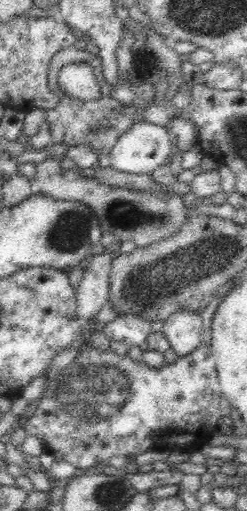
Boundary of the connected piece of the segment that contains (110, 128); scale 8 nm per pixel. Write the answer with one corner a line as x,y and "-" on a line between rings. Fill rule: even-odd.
66,47
61,51
58,51
56,55
53,56
49,66
49,87
50,90
54,91
59,98
58,104
51,109
42,110
42,109
32,109
25,113
25,126
24,130
22,130
22,134
25,136
32,137
39,132
39,129
47,123
50,125
50,129
52,129
52,140
54,143
62,143
68,146
74,145
88,145
93,146
98,149
100,156
102,154
108,155
112,146
116,144
118,138
127,132
133,124
138,120
138,111
142,112
142,109
137,110
134,107
126,106
120,104
120,102
116,101
114,98
110,97
113,91
113,85
106,83
106,79
104,79
104,75
102,75
102,61
99,55
94,56
94,54
90,53
87,49
82,50
74,47
-
73,62
86,62
92,66
92,71
94,71
94,77
99,82
100,96
98,98
92,98
92,100
80,100
72,98
68,96
59,85
58,77
60,69
66,64
70,64

